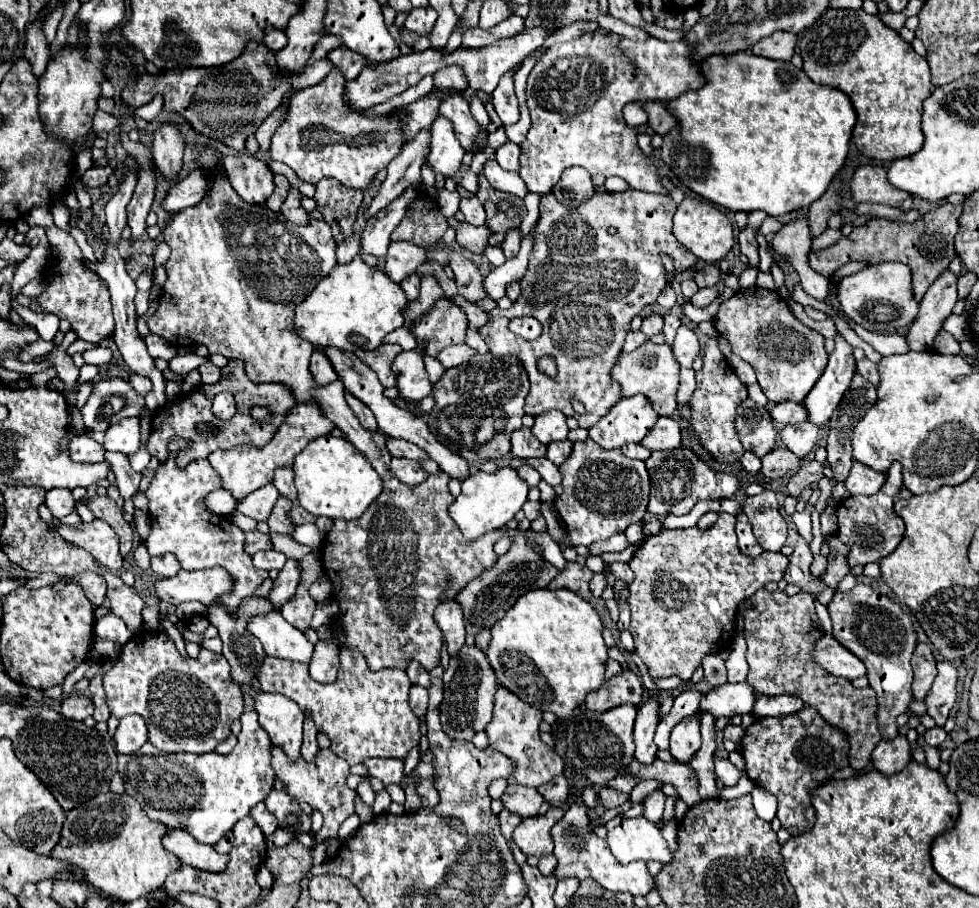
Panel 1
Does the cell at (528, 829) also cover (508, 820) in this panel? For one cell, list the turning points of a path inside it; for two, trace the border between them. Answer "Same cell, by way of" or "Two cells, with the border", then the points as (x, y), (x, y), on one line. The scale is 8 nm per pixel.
Two cells, with the border (511, 842), (513, 832), (515, 831), (515, 828), (521, 823), (522, 819)

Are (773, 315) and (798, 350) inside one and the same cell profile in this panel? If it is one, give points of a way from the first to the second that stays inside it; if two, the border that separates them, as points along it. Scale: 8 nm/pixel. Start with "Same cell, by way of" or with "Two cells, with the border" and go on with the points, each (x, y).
Same cell, by way of (783, 336)

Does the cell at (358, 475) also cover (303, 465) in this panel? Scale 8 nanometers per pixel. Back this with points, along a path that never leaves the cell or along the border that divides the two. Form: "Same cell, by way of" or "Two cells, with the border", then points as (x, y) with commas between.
Same cell, by way of (328, 476)

